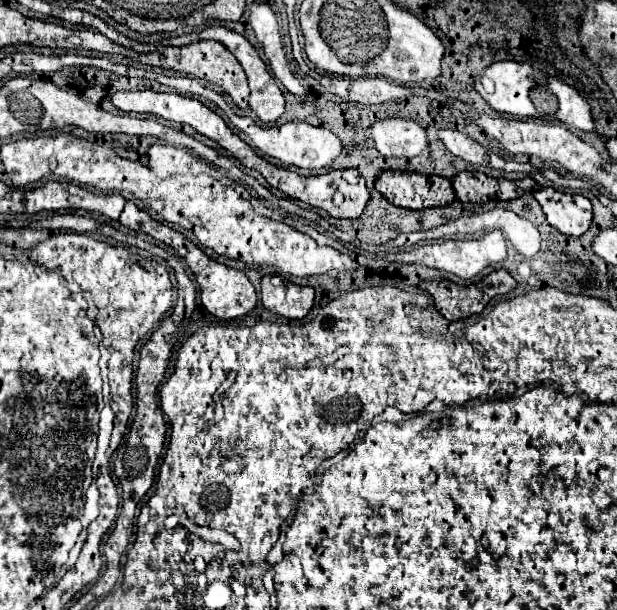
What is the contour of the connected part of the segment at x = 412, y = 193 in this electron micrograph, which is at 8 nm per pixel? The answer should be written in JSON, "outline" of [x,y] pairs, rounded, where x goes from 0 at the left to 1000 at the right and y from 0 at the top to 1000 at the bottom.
{"outline":[[[619,282],[609,311],[635,334],[661,344],[726,338],[739,328],[733,298],[716,289],[687,289],[668,282]]]}

